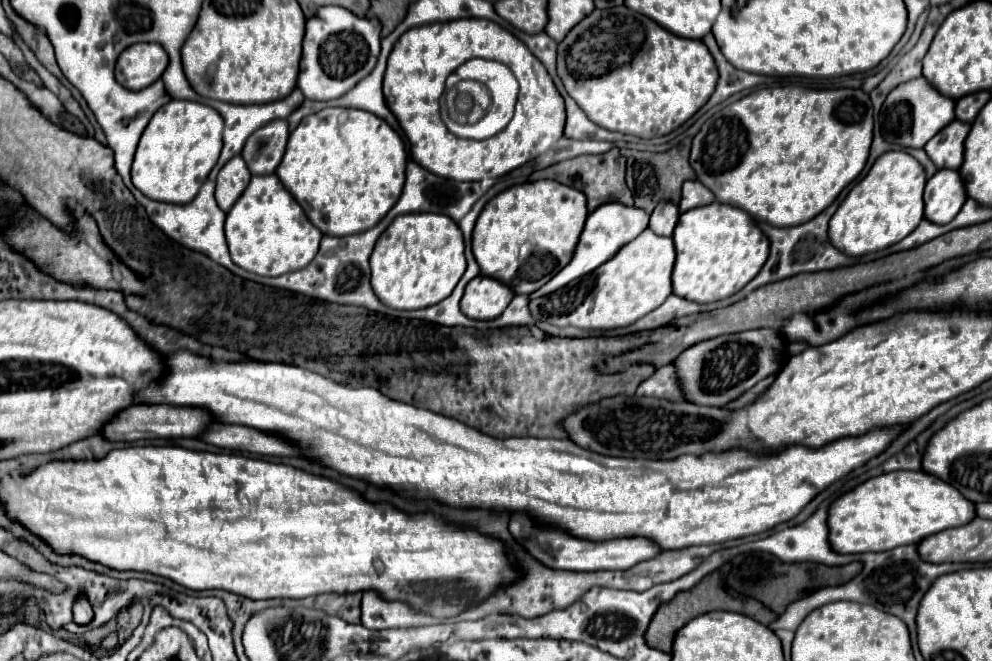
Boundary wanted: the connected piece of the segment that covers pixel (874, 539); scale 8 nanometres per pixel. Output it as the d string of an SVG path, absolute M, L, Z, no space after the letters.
M888 472L866 480L830 506L830 544L840 554L884 552L974 520L974 502L926 472Z

